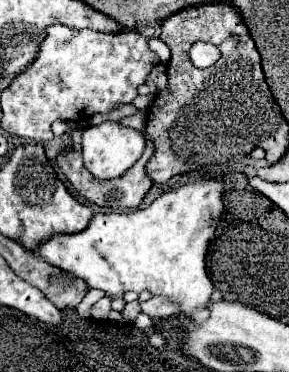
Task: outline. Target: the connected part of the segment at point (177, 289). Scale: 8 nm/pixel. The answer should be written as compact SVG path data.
M198 179L190 185L174 189L160 195L148 209L138 209L130 213L98 213L92 217L90 225L80 233L60 233L52 235L42 245L30 247L30 253L48 261L72 277L82 279L90 289L100 289L108 297L122 297L126 291L150 291L154 295L168 295L180 305L180 313L190 315L194 321L208 317L206 303L214 291L212 281L206 275L206 251L208 241L214 237L216 223L222 213L222 181Z

